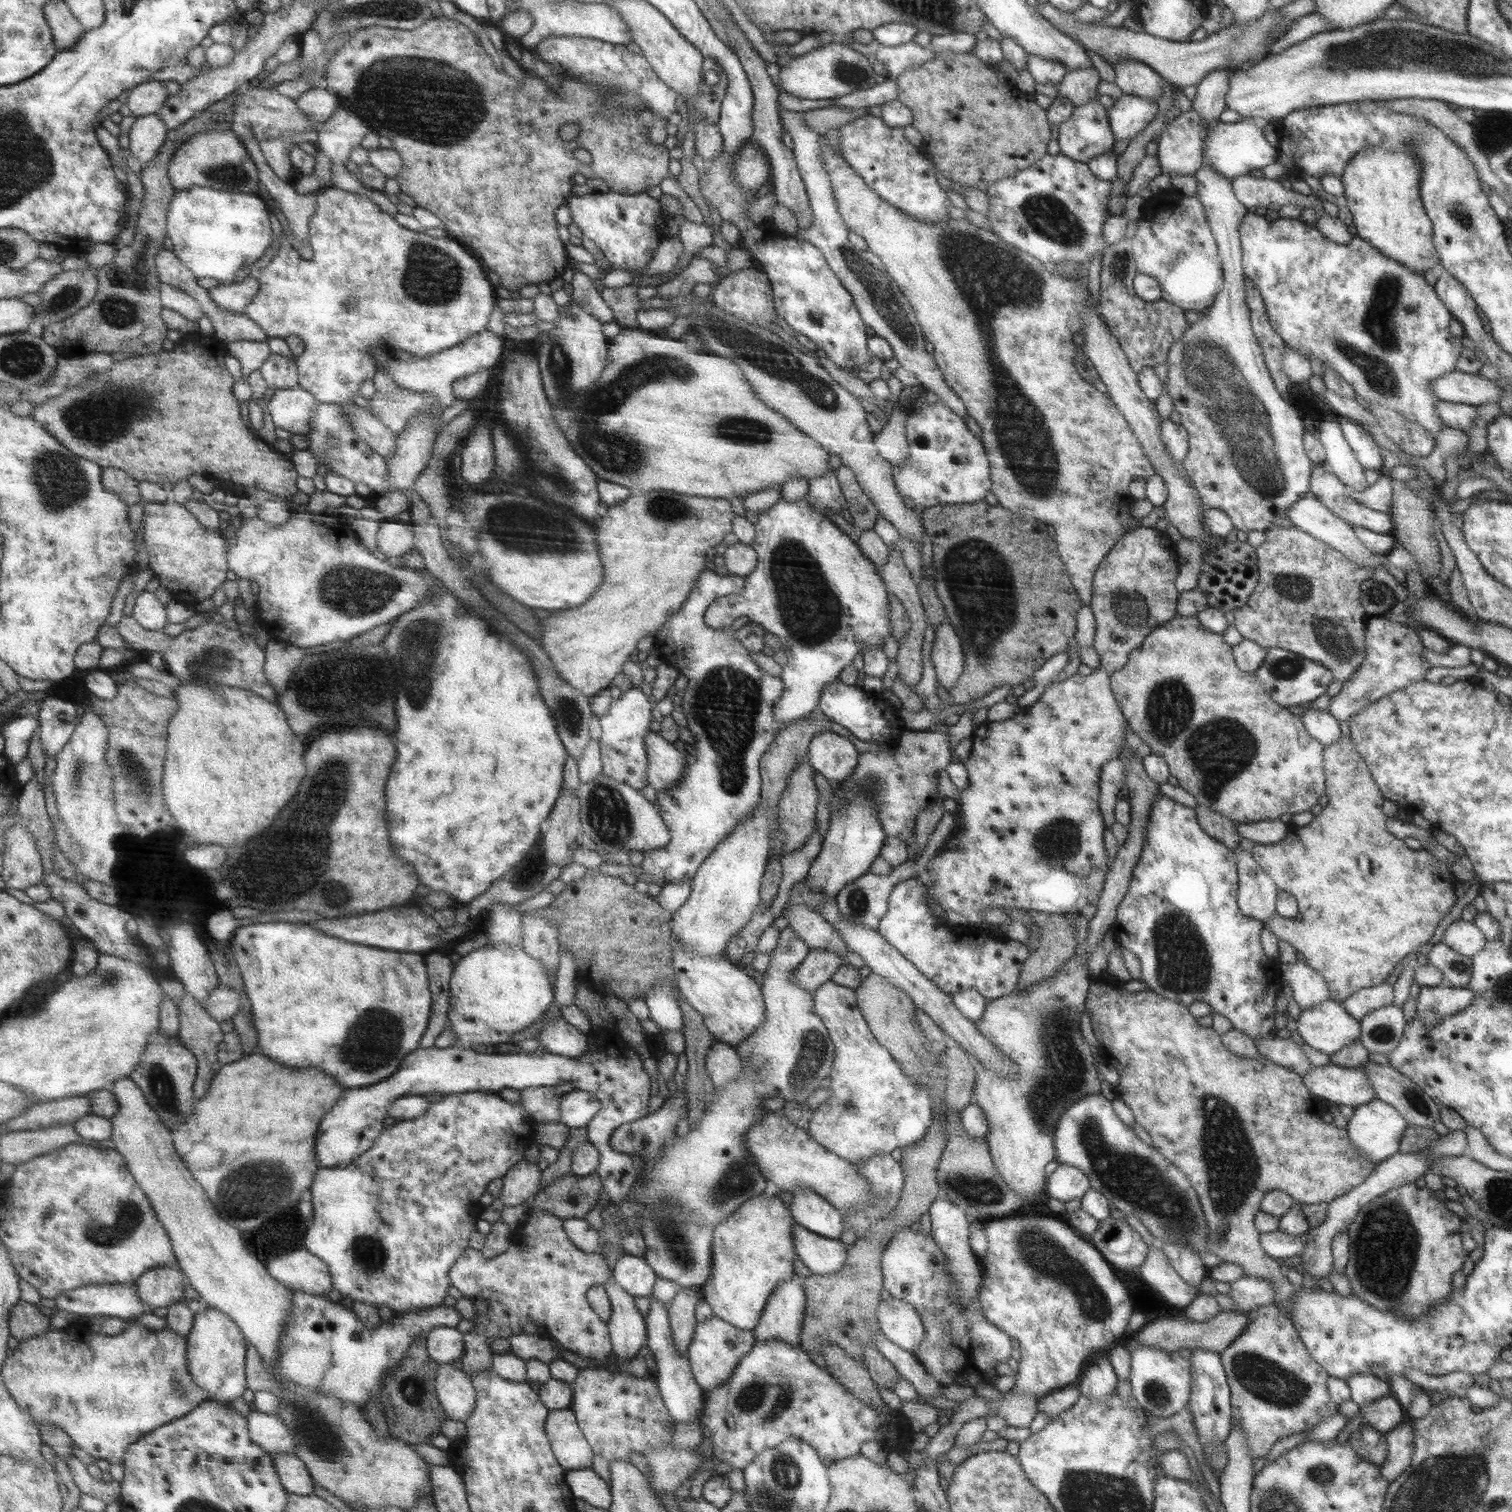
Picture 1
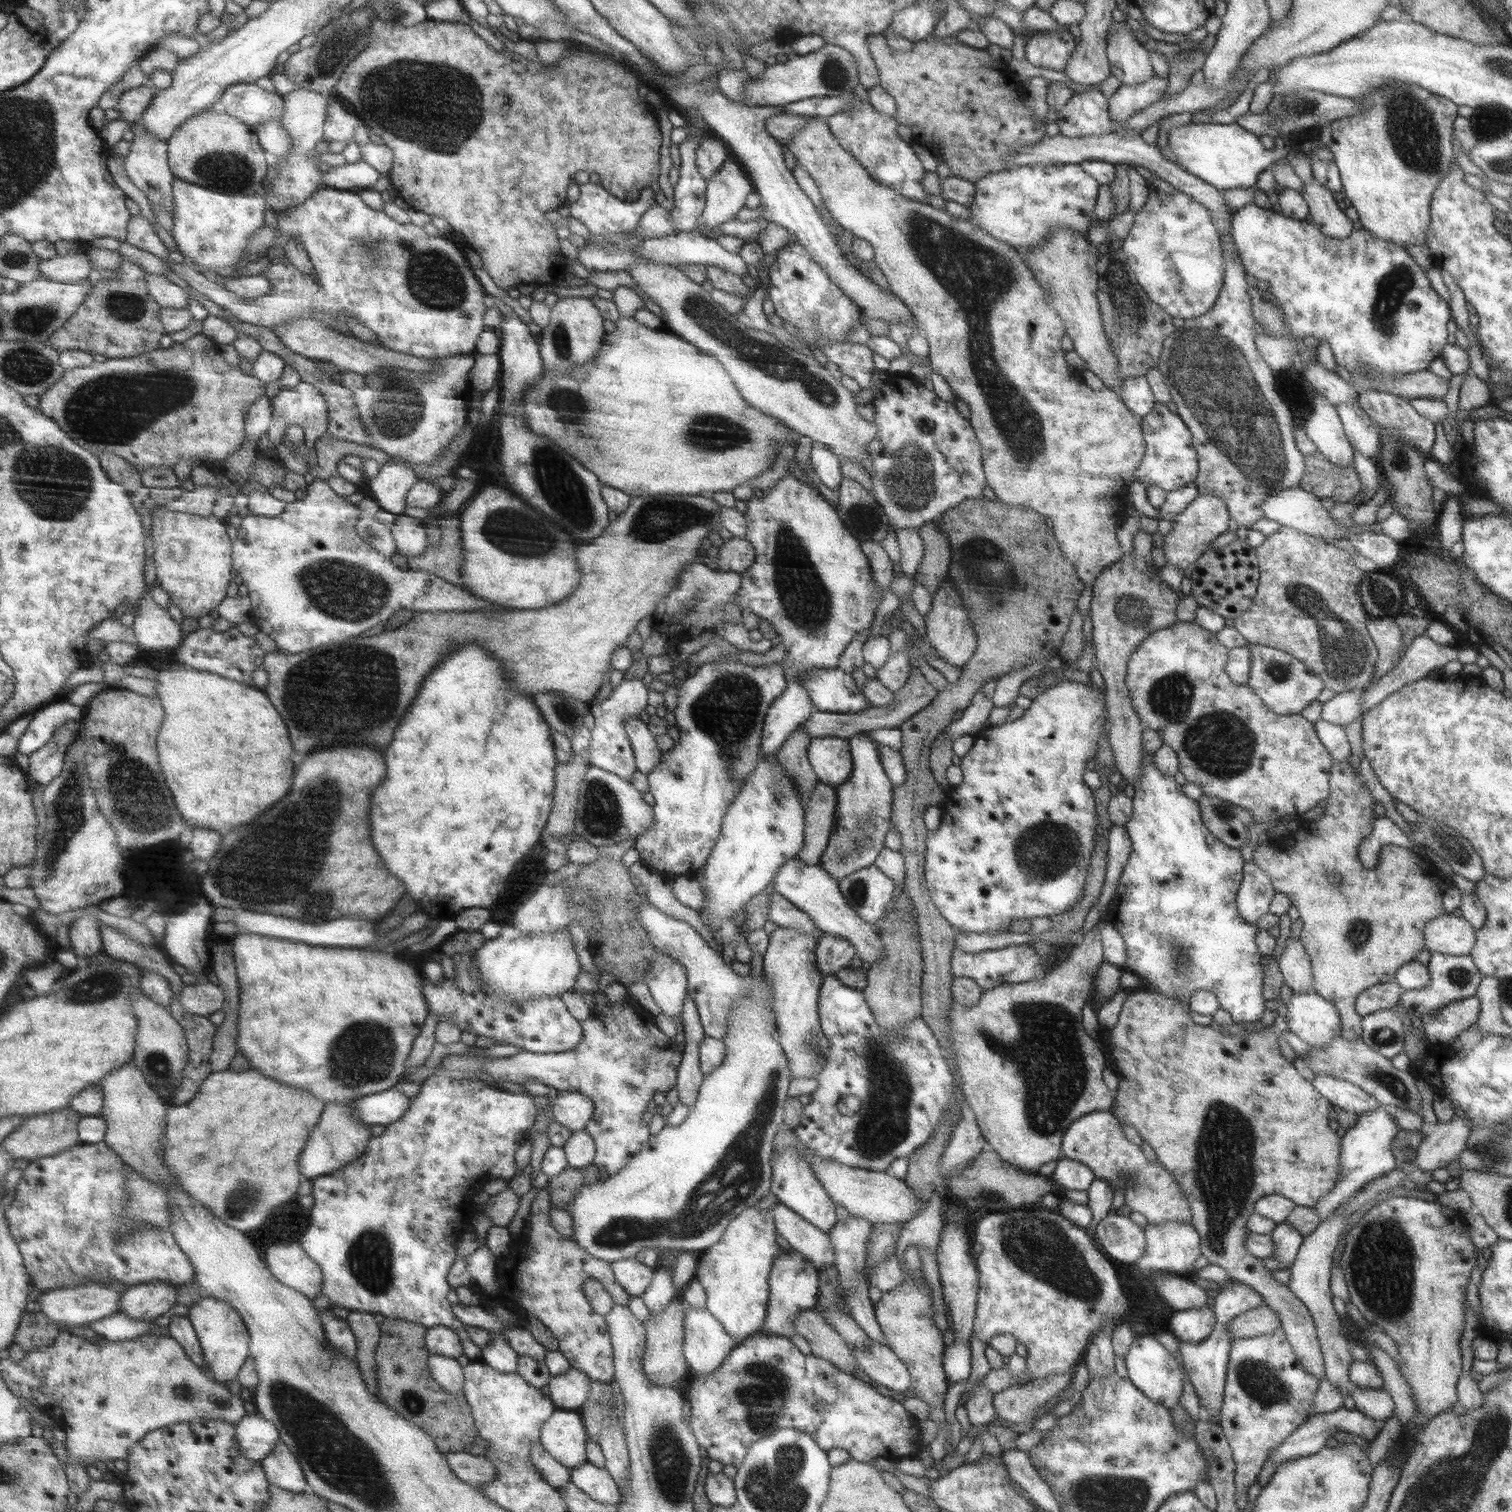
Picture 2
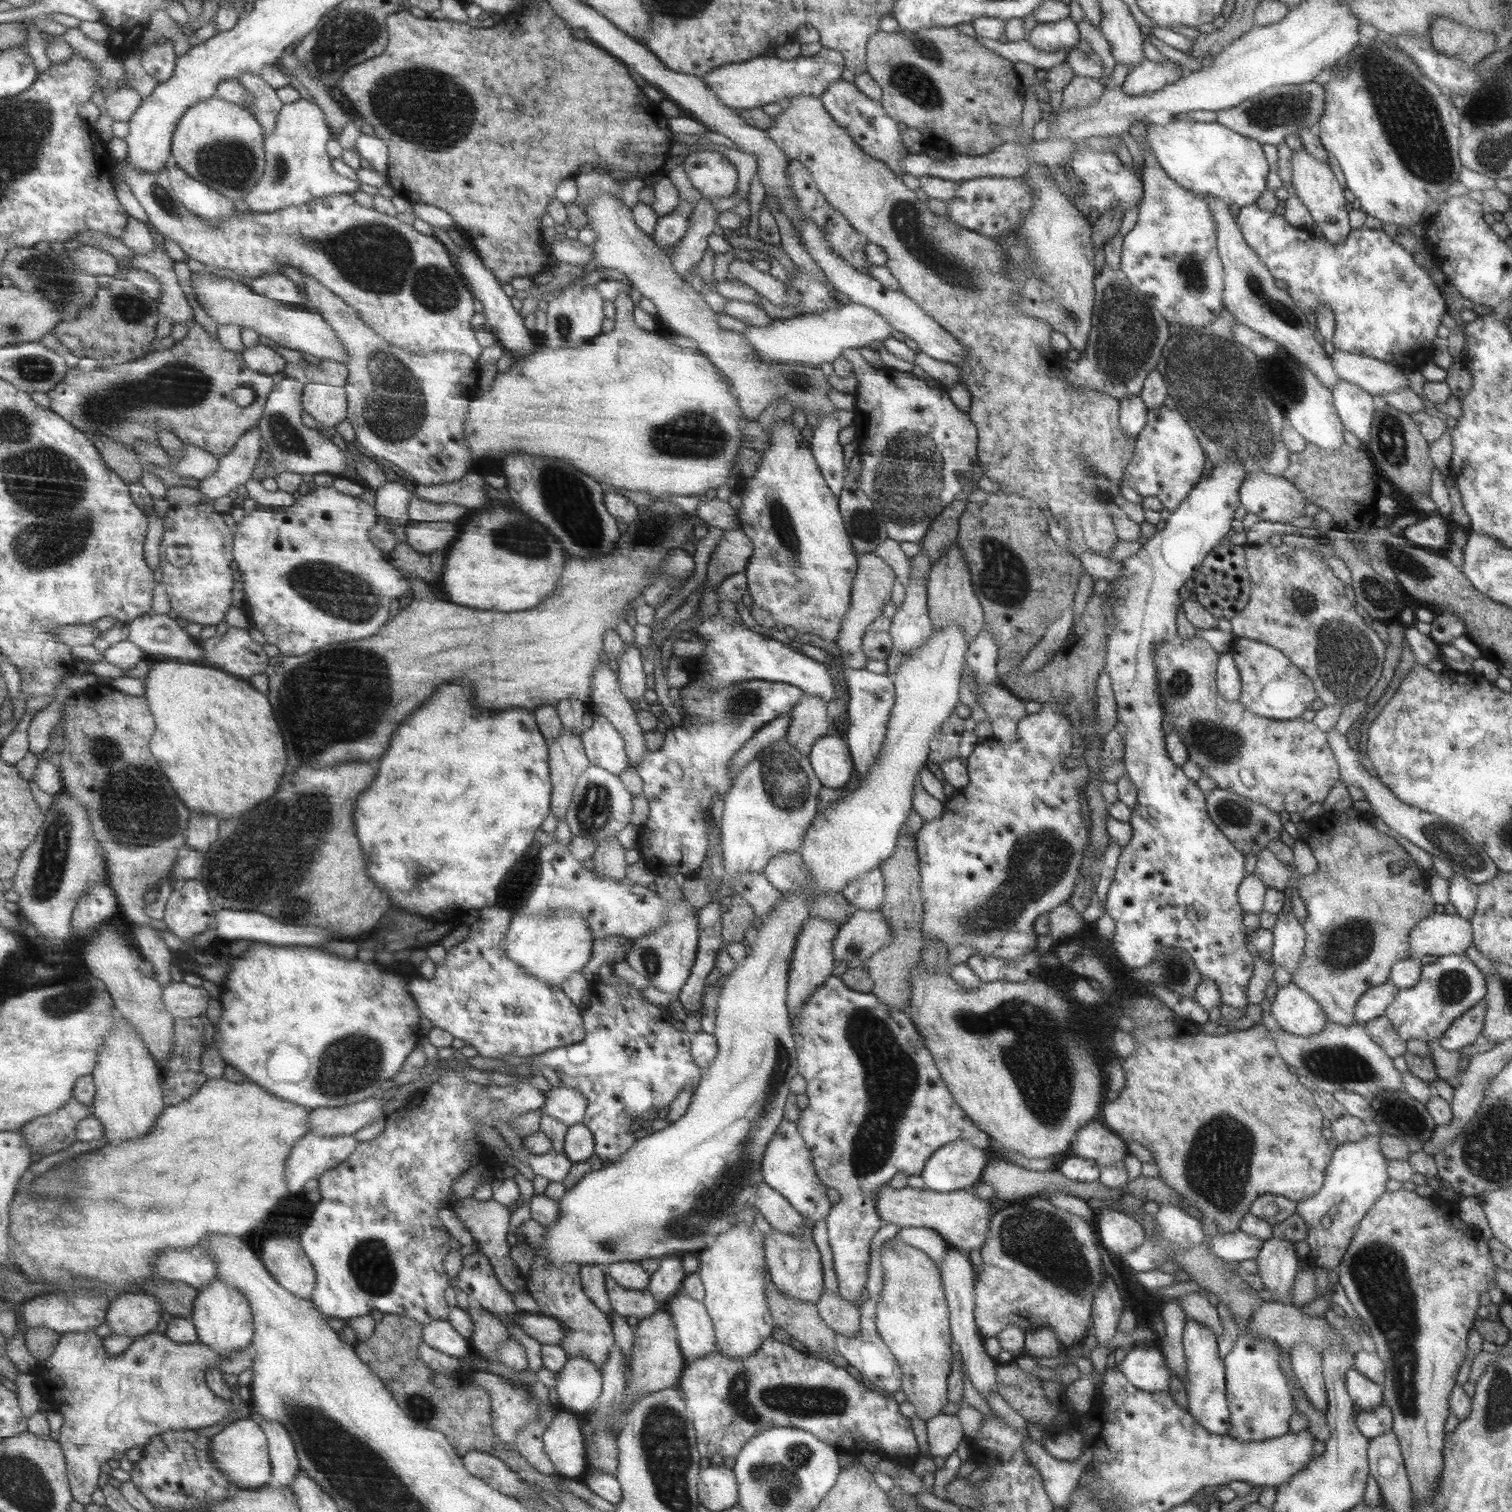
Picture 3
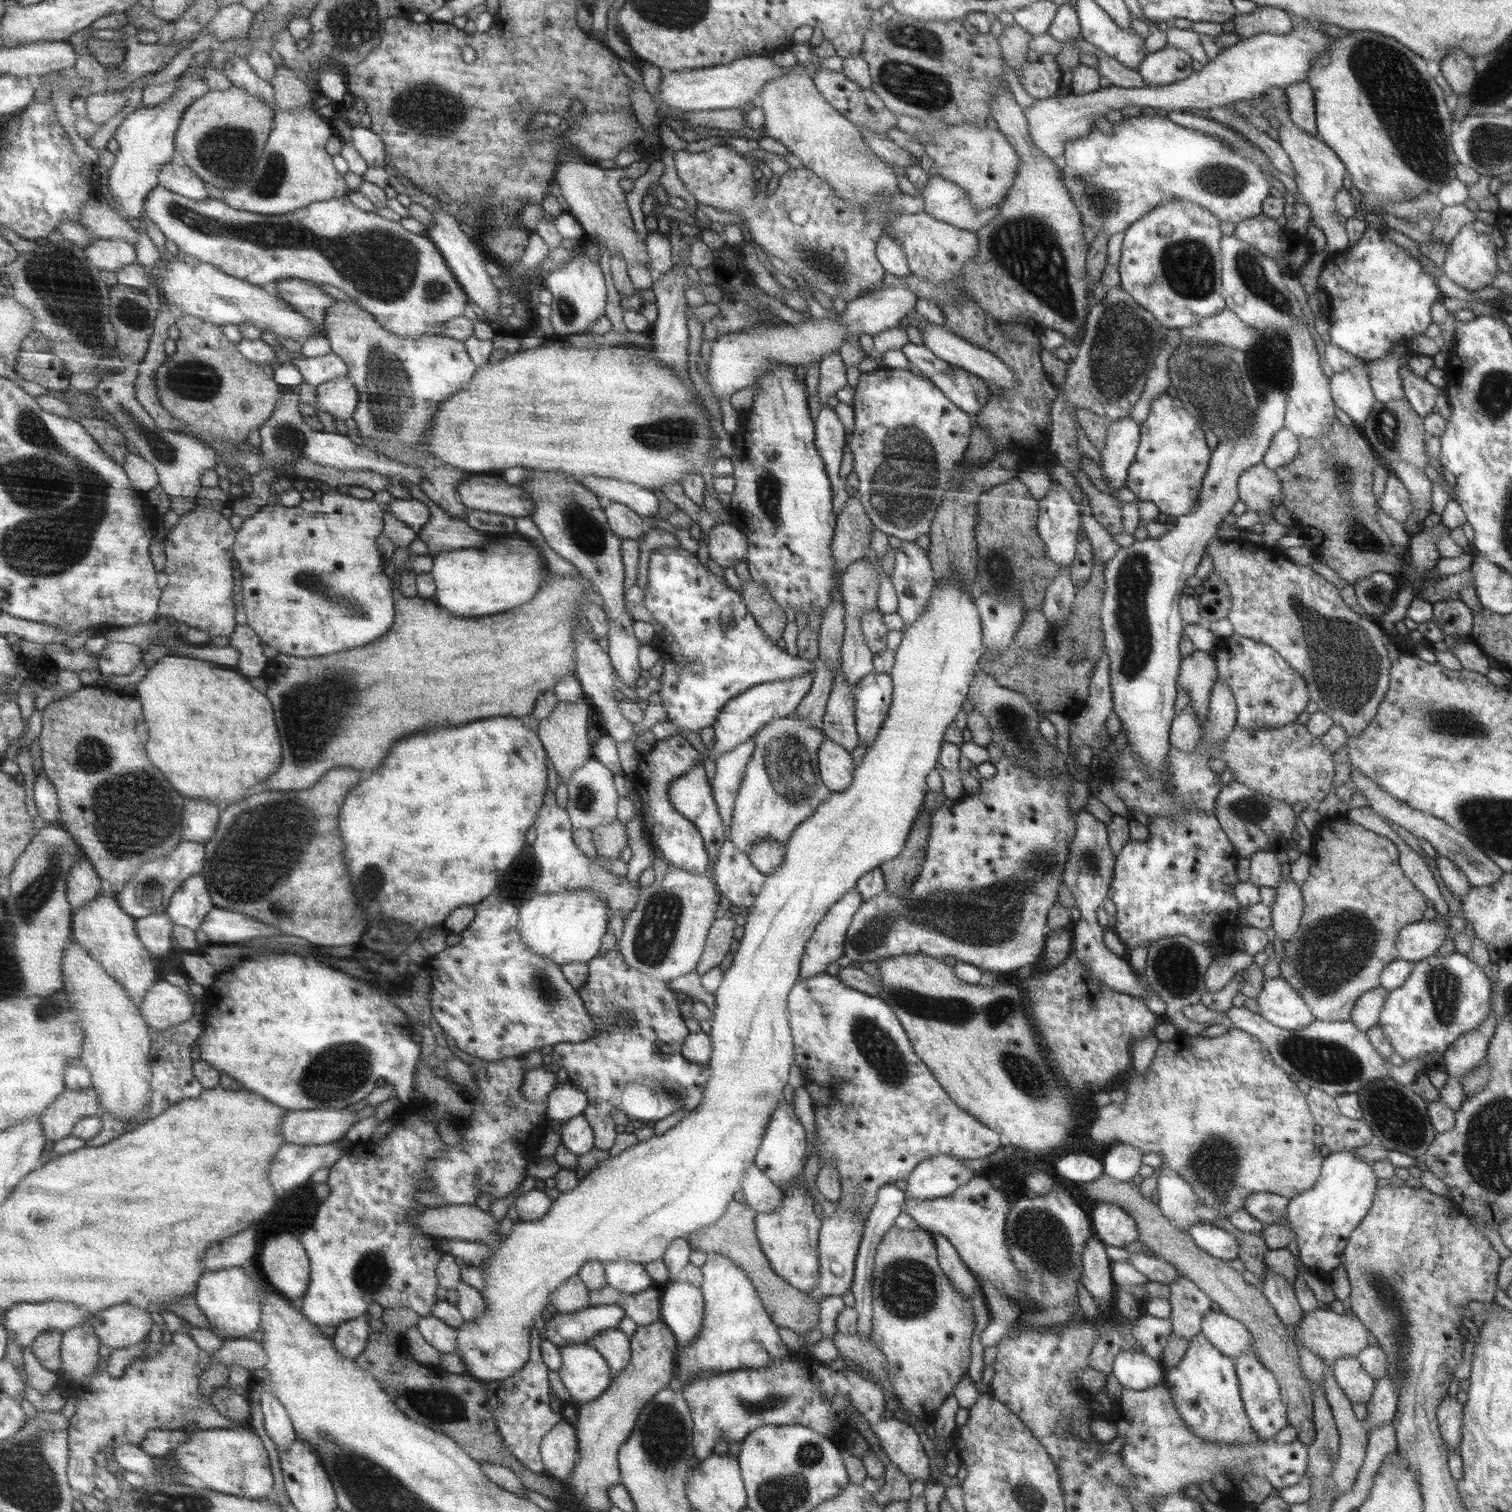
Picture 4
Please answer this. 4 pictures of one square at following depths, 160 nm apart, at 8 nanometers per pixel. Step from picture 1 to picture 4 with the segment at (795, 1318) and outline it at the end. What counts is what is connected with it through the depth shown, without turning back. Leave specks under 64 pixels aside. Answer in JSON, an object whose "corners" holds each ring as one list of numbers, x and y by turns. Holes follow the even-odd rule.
{"corners":[[792,1189,785,1192,784,1201,782,1201,781,1206,777,1210,768,1214,764,1212,758,1213,755,1218,760,1246,764,1255,766,1255,766,1259,770,1261,774,1272,790,1284,790,1286,809,1294,818,1286,820,1280,818,1245,822,1220,818,1218,816,1211,814,1211,814,1202,815,1199,808,1190]]}

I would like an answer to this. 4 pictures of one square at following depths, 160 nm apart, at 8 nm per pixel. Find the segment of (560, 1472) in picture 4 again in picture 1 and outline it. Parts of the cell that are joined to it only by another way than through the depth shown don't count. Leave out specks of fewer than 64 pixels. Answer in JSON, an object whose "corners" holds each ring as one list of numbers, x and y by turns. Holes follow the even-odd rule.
{"corners":[[571,1408,551,1410,545,1431,560,1466,568,1470,592,1467,595,1452,580,1430]]}

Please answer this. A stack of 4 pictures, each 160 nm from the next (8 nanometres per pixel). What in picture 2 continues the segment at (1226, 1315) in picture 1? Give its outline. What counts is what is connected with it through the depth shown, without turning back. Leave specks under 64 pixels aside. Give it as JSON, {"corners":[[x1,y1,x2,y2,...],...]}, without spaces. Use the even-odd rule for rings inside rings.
{"corners":[[1263,1304,1234,1317,1230,1320,1227,1330,1231,1339,1234,1340,1272,1334,1278,1327,1282,1327,1281,1320,1268,1305]]}

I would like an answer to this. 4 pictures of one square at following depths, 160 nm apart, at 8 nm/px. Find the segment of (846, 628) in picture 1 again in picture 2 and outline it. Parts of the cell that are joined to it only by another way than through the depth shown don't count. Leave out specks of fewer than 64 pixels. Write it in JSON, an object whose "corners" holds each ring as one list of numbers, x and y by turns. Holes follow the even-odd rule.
{"corners":[[787,472,776,486,746,502,747,539,755,548,755,561,742,573,735,602,740,610,750,610,760,619,771,622,782,639,781,644,786,647,786,687,770,704,765,715,761,748,758,750,764,758,777,754,787,738,808,721,816,710,808,696,808,689,798,675,806,669,836,669,840,656,854,637,863,630,869,630,884,592,872,576,872,567,861,549,861,542,854,538,844,521,838,517,838,508,829,504,818,490]]}

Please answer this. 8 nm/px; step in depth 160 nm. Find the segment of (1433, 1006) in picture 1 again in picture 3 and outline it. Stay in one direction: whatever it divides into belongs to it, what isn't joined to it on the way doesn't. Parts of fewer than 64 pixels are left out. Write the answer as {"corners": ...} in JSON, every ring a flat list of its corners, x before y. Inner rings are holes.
{"corners":[[1479,1000,1472,1008,1455,1018,1450,1026,1439,1036,1440,1044,1449,1051,1461,1050,1470,1046,1482,1034,1486,1016,1487,1002]]}

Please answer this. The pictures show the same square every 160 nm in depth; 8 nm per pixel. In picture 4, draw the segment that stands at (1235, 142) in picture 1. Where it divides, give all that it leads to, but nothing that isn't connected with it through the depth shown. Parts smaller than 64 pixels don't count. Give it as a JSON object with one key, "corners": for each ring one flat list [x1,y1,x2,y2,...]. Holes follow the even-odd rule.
{"corners":[[1142,114,1124,118,1120,125,1113,125,1111,136,1104,135,1094,127,1088,138,1077,138,1067,142,1061,160,1060,177,1072,202,1080,211,1083,226,1092,227,1096,235,1102,232,1106,240,1118,232,1126,232,1144,214,1166,200,1194,202,1210,210,1220,222,1238,224,1246,218,1258,217,1263,213,1262,204,1270,195,1272,187,1262,168,1256,162,1252,162,1252,159,1240,156,1232,145,1226,144,1210,133,1180,126,1167,116,1160,115]]}

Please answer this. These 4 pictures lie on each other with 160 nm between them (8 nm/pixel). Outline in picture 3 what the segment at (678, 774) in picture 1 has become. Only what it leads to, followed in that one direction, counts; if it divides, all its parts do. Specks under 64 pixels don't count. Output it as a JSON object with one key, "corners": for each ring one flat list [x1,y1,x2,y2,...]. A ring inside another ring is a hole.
{"corners":[[601,663,594,671,594,679,592,679,590,701,594,707,598,709,600,715,604,716,608,722,622,735,625,742,625,751,631,766,636,766,642,756,649,751,645,741,645,730,639,725,637,719,637,710,634,709,628,698,621,691,618,676,610,666]]}

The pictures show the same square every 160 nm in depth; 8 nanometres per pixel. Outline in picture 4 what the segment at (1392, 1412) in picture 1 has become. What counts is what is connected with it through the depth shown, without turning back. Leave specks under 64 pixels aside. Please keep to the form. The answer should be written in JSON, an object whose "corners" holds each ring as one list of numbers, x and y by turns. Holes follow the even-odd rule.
{"corners":[[1341,1356,1332,1362,1332,1366,1342,1392,1352,1403,1366,1404,1370,1401,1377,1380,1363,1369,1357,1356]]}

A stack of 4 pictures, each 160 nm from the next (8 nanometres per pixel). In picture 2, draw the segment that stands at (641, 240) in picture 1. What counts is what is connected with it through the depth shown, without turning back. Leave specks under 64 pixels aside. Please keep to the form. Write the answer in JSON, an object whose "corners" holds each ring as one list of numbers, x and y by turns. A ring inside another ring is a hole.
{"corners":[[589,181,588,184,580,186,580,198,574,204,570,204,569,208,571,217,584,223,588,227,590,235,608,237,610,234,616,235,635,231,642,215,657,204,654,197,655,192,649,187,642,190,636,201,626,202,607,192,600,184,593,184]]}

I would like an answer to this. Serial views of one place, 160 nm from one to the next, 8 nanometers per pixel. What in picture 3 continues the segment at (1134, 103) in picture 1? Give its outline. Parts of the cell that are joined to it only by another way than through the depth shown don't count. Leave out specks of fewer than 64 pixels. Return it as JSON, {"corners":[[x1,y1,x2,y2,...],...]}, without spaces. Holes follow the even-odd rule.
{"corners":[[1145,59,1126,75,1121,89,1125,92,1126,96,1146,96,1147,94,1154,94,1157,90,1180,80,1184,74,1184,67,1176,61,1167,59,1164,62,1152,62,1151,60]]}

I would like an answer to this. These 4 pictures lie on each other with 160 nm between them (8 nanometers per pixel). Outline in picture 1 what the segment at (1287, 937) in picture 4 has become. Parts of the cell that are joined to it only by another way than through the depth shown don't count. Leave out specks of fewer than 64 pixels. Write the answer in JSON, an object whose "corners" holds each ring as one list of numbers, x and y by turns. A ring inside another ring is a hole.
{"corners":[[1295,960,1282,964,1284,984,1292,988,1293,998,1301,1010,1316,1006,1325,1000,1333,1000,1326,979,1307,962]]}

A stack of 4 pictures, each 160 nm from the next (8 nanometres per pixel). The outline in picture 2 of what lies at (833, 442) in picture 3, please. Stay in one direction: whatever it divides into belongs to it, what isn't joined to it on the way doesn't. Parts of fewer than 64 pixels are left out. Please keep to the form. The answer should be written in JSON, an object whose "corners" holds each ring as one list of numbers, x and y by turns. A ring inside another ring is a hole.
{"corners":[[816,442,811,447,811,461,811,466,822,484,832,490,837,490,844,478,839,456,830,452,822,443]]}

